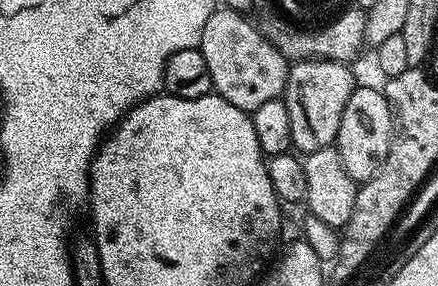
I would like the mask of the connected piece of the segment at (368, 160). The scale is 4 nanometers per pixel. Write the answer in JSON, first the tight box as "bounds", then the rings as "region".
{"bounds":[336,86,395,185],"region":[[[354,86],[351,97],[343,109],[343,121],[339,121],[336,148],[339,157],[343,157],[343,169],[351,173],[358,185],[375,177],[381,166],[387,161],[389,150],[393,144],[395,124],[393,108],[385,99],[384,90],[373,87]]]}

